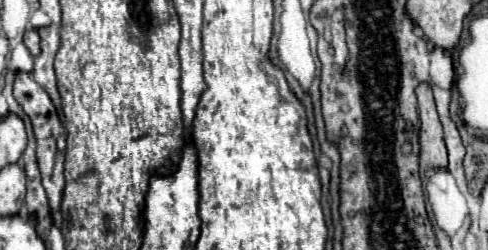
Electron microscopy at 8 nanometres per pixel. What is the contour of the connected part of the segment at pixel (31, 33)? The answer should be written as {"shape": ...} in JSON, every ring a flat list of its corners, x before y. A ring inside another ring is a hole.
{"shape":[[27,30,23,42,25,42,25,46,29,48,31,56,39,56,41,48,39,48,39,34,37,34,37,30]]}

